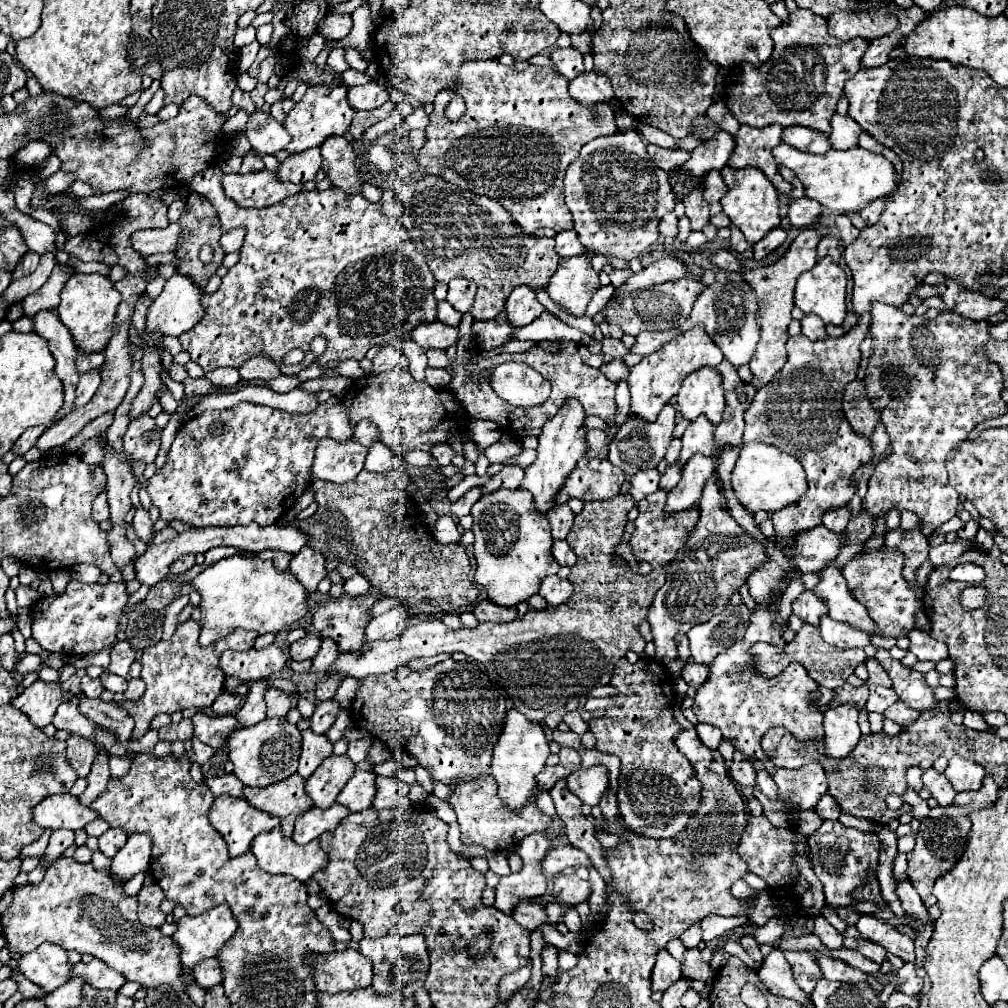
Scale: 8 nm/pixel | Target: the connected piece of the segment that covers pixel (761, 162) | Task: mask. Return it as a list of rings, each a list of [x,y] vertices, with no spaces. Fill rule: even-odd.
[[[770,124],[764,128],[752,128],[752,126],[740,126],[736,134],[736,148],[728,160],[732,168],[758,168],[762,170],[770,182],[776,186],[778,194],[790,194],[792,184],[786,182],[778,174],[776,160],[772,156],[772,148],[782,142],[782,126]]]

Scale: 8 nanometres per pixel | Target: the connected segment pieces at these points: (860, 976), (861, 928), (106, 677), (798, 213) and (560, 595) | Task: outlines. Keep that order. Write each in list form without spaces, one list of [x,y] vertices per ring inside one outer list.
[[[812,952],[812,956],[820,964],[820,970],[822,970],[822,974],[824,974],[826,980],[840,980],[840,982],[864,982],[866,980],[866,974],[864,972],[848,966],[842,960],[828,958],[822,952]]]
[[[862,914],[856,922],[856,930],[862,938],[872,940],[892,952],[894,956],[900,956],[904,962],[914,962],[914,944],[906,934],[900,934],[896,926],[884,922],[882,918],[876,918],[872,914]]]
[[[108,670],[100,676],[100,680],[102,680],[102,686],[104,686],[106,690],[110,690],[110,692],[124,692],[124,690],[126,690],[126,686],[128,686],[126,678],[116,676],[116,674],[108,672]]]
[[[796,198],[788,202],[788,220],[792,226],[802,228],[802,226],[810,226],[816,222],[816,216],[822,212],[820,202],[812,200],[812,198]]]
[[[546,576],[546,578],[542,578],[542,582],[540,582],[538,594],[540,594],[546,602],[558,606],[558,604],[566,602],[566,600],[572,596],[572,584],[570,584],[568,580],[558,578],[558,576]]]

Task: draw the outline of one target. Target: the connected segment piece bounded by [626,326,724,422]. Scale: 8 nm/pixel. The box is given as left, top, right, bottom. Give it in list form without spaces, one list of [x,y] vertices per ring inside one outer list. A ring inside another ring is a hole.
[[[694,326],[692,330],[684,332],[680,338],[668,342],[668,346],[662,346],[660,350],[648,354],[640,364],[630,368],[630,376],[628,376],[628,386],[630,386],[630,412],[650,420],[656,418],[656,414],[662,410],[662,406],[666,402],[672,400],[672,396],[678,394],[682,380],[702,368],[702,366],[718,366],[724,360],[722,350],[710,340],[710,336],[706,334],[706,330],[702,326]]]

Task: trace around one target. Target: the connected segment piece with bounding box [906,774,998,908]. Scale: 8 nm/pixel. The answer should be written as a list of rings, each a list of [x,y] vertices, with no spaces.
[[[990,774],[984,776],[982,788],[976,791],[964,791],[956,794],[952,806],[946,808],[944,816],[926,816],[920,824],[920,830],[916,832],[916,846],[912,852],[908,852],[908,878],[912,882],[912,886],[916,888],[916,892],[922,896],[924,904],[930,908],[936,904],[936,898],[932,895],[932,886],[934,880],[948,872],[948,868],[952,868],[956,864],[956,858],[960,858],[960,850],[964,850],[964,842],[970,830],[970,822],[968,822],[968,812],[984,808],[988,804],[992,804],[996,800],[996,782]]]

